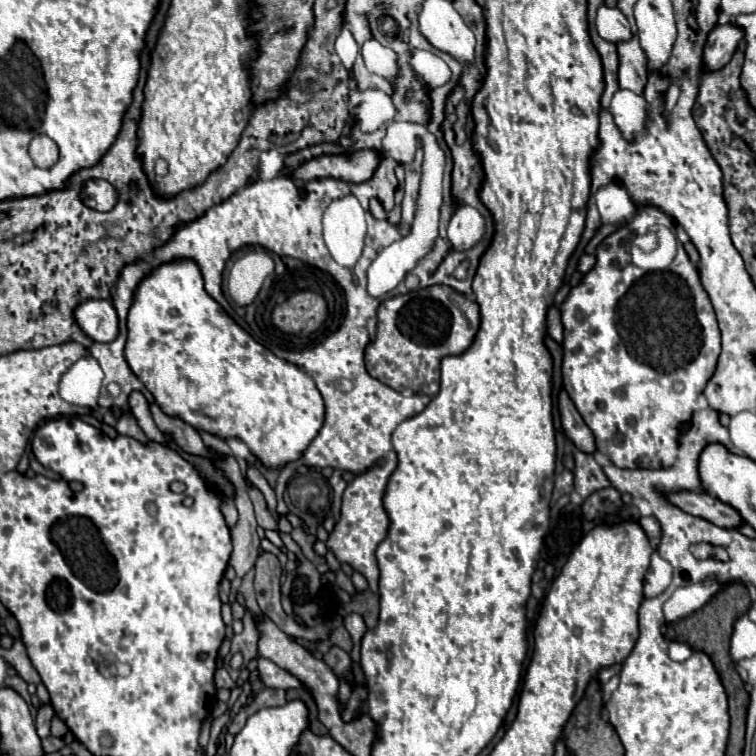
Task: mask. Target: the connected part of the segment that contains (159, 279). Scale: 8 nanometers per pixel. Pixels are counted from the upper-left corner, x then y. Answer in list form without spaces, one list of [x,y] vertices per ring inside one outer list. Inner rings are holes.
[[[193,261],[165,263],[157,267],[151,277],[145,277],[135,291],[127,327],[127,363],[151,391],[161,411],[219,439],[241,439],[263,467],[283,469],[287,463],[297,461],[323,427],[325,405],[313,379],[297,365],[275,357],[227,317],[221,305],[205,293],[201,271]],[[201,417],[213,419],[215,425],[207,425],[207,419]]]

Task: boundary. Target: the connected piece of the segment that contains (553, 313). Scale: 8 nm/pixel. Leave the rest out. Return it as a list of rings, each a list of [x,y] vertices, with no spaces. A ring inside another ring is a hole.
[[[551,307],[549,315],[547,315],[547,325],[549,325],[549,335],[561,343],[563,341],[563,323],[561,323],[561,315],[557,307]]]

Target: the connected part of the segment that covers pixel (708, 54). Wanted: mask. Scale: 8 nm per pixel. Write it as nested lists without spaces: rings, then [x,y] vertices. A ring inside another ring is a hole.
[[[733,23],[715,25],[703,47],[703,61],[707,69],[721,69],[723,65],[727,65],[743,35],[743,29]]]

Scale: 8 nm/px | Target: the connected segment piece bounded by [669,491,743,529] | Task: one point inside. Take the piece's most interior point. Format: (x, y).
(703, 505)

